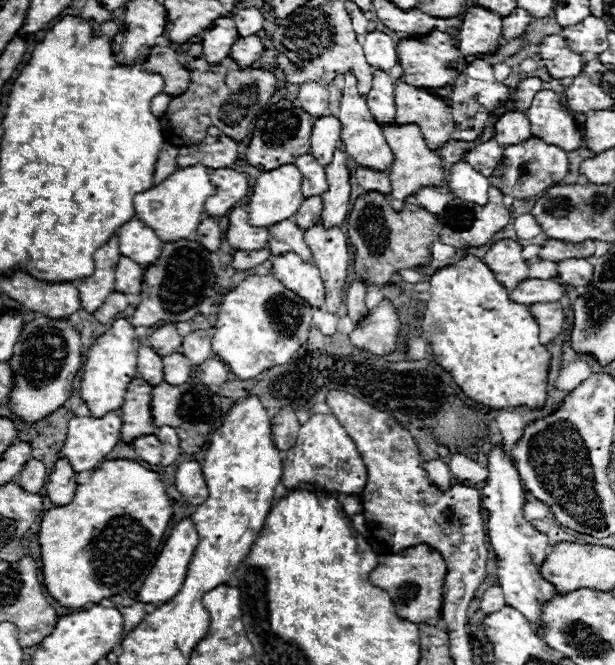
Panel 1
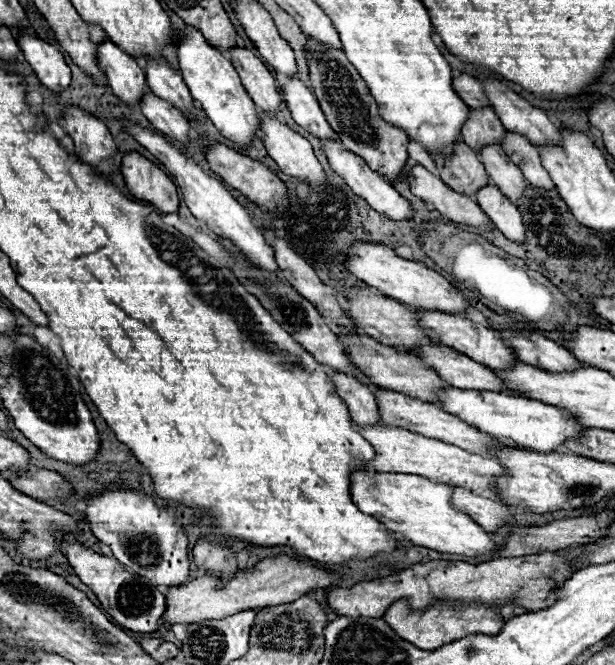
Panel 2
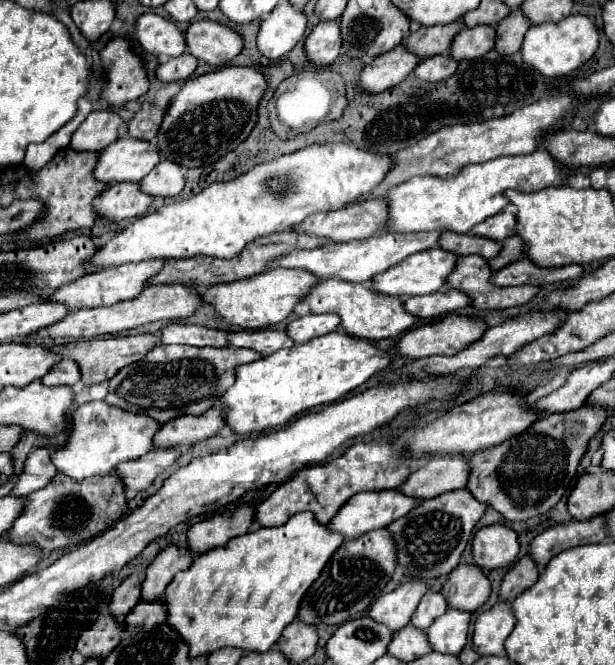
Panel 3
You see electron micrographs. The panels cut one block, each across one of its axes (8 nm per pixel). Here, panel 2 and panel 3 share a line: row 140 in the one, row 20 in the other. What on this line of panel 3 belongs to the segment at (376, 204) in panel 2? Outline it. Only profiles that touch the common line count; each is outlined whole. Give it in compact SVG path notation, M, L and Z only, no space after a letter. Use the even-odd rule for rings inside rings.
M322 20L306 40L306 54L316 66L330 66L342 48L340 22Z

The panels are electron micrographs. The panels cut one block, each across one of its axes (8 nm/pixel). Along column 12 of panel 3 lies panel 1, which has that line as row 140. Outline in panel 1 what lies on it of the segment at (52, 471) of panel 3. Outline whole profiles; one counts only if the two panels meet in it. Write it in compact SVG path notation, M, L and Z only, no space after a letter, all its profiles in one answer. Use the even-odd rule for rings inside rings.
M490 138L488 142L482 142L482 144L476 144L472 150L468 150L464 154L464 162L472 164L472 168L480 168L480 172L484 172L486 176L492 174L492 170L496 168L496 162L500 162L500 156L502 156L502 146Z

